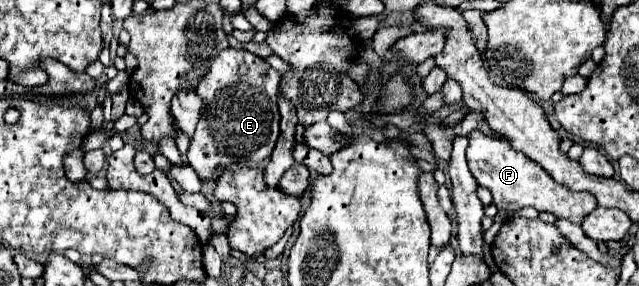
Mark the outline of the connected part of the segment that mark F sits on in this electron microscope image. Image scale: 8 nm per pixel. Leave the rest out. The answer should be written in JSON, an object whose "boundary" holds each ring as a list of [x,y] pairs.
{"boundary":[[[479,129],[469,133],[467,147],[467,163],[481,187],[487,187],[493,195],[493,203],[499,209],[523,209],[535,207],[537,211],[549,211],[559,219],[567,219],[571,223],[581,225],[583,219],[597,207],[595,197],[591,193],[573,193],[567,187],[553,181],[553,177],[539,165],[535,165],[529,157],[515,153],[511,145],[503,139],[481,133]]]}

